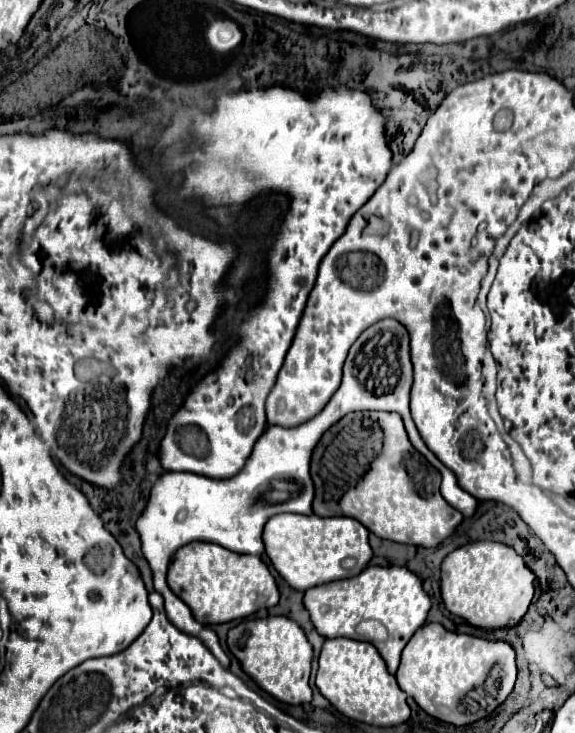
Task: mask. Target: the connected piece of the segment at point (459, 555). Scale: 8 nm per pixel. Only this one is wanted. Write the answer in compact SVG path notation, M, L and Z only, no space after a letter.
M469 542L441 562L441 596L447 610L479 628L515 626L531 604L533 582L535 574L525 566L523 558L501 542Z

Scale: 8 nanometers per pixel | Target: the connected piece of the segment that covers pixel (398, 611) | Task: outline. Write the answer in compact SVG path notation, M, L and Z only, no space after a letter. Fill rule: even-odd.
M367 566L361 574L353 578L335 580L329 584L309 588L305 592L303 604L311 614L315 630L323 638L339 638L339 636L357 638L355 626L361 620L369 618L379 620L389 630L389 638L385 642L375 642L375 648L387 662L391 674L395 674L399 666L399 656L405 642L415 634L417 628L425 624L427 612L431 608L431 600L423 590L421 580L405 566Z

